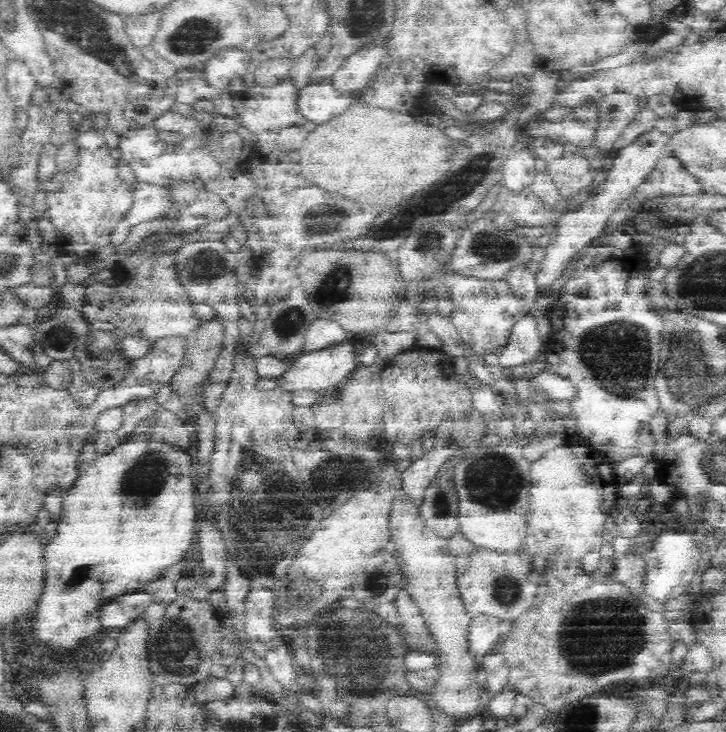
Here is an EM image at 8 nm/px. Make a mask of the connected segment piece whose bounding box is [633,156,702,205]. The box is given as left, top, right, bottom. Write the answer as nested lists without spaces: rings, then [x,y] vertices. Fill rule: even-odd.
[[[673,156],[660,158],[654,170],[648,173],[645,181],[636,188],[638,202],[670,195],[692,196],[702,192],[700,183],[689,172],[684,170],[682,163]]]

